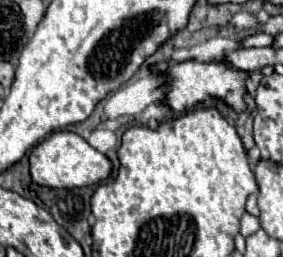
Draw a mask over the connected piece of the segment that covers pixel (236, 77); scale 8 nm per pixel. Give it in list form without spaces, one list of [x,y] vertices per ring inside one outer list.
[[[183,61],[183,63],[171,63],[165,69],[165,75],[169,77],[169,81],[167,81],[169,91],[165,95],[165,101],[175,111],[185,111],[185,109],[193,107],[195,103],[201,103],[207,97],[219,97],[227,105],[231,105],[235,111],[243,111],[245,109],[245,103],[243,103],[243,93],[245,93],[243,79],[247,75],[243,71],[231,69],[229,65],[223,65],[223,63],[201,63],[201,61]]]

